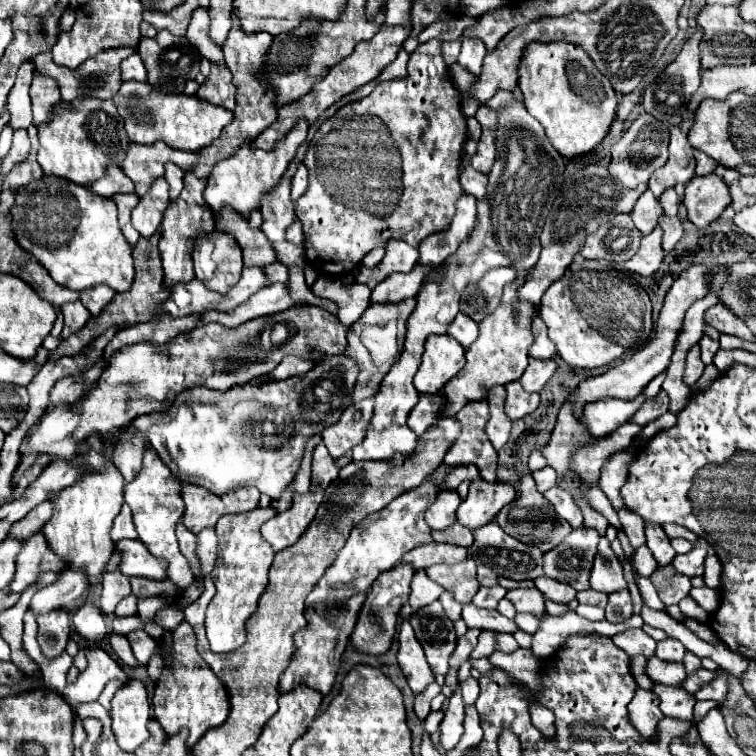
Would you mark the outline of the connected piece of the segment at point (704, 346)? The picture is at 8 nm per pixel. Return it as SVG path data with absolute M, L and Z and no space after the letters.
M703 336L703 338L699 340L699 346L701 346L701 360L703 360L705 364L711 364L715 352L719 350L719 342L717 342L717 340L711 340L709 336Z

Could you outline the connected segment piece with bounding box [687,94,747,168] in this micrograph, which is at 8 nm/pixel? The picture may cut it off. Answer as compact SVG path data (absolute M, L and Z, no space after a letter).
M731 94L725 100L703 100L693 118L695 124L687 140L695 150L705 152L727 168L747 162L747 158L735 150L735 142L731 142Z

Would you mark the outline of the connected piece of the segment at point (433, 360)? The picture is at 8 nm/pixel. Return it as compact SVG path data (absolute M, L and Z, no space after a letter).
M431 334L425 340L423 362L415 374L415 388L423 394L437 394L463 366L463 346L449 334Z

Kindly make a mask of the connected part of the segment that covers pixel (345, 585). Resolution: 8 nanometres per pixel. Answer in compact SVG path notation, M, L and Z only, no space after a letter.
M423 482L421 486L397 496L383 510L361 520L349 534L347 544L339 550L333 566L327 568L323 578L317 582L313 592L307 596L307 606L323 602L327 606L341 606L345 600L353 598L359 592L367 592L373 580L391 566L399 564L403 554L413 550L419 544L429 544L431 528L427 526L423 514L425 504L431 504L437 496L437 486L433 482Z

